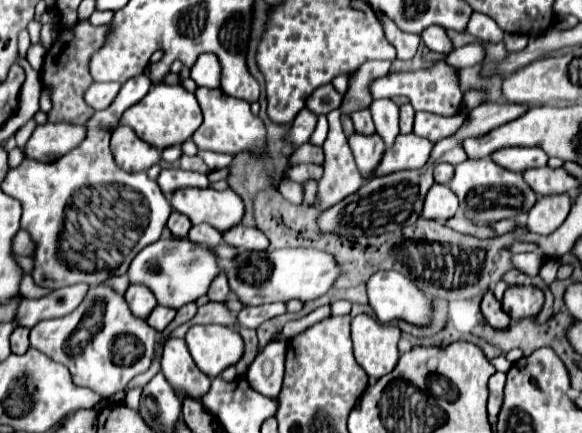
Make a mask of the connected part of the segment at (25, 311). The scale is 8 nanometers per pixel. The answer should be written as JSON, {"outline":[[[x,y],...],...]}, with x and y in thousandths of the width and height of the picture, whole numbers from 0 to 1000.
{"outline":[[[144,656],[144,679],[131,661],[113,661],[76,688],[41,688],[41,697],[31,702],[27,744],[34,753],[55,758],[69,739],[110,730],[110,725],[124,721],[148,679],[151,679],[151,656]]]}

